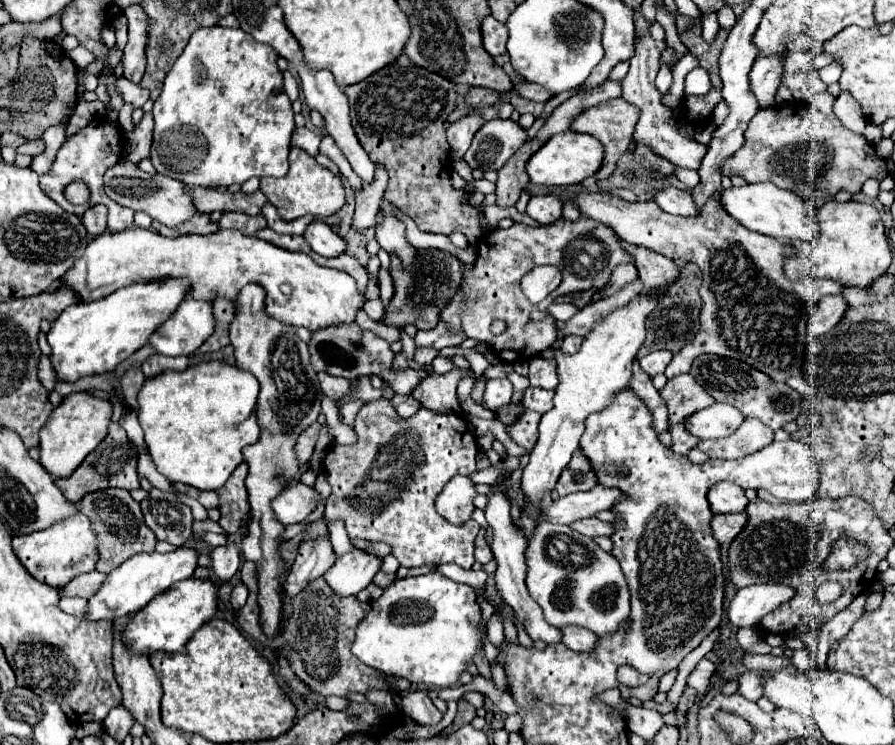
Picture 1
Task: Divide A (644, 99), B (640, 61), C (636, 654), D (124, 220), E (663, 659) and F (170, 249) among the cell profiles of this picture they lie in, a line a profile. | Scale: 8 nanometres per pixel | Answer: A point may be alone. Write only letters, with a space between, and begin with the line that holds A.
A B
C E
D
F

